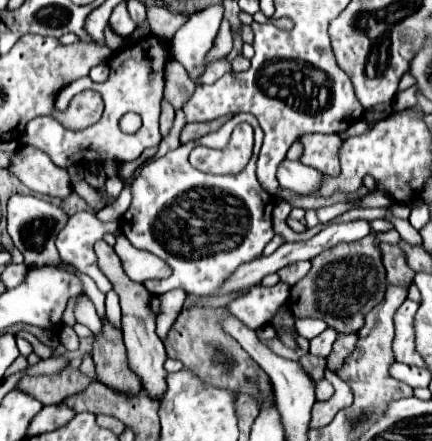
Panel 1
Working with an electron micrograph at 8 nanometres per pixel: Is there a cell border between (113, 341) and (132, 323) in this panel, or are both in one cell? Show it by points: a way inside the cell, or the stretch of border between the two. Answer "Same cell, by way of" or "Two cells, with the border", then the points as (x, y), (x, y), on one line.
Two cells, with the border (121, 329), (127, 349), (129, 366), (137, 376), (141, 377), (142, 389)

